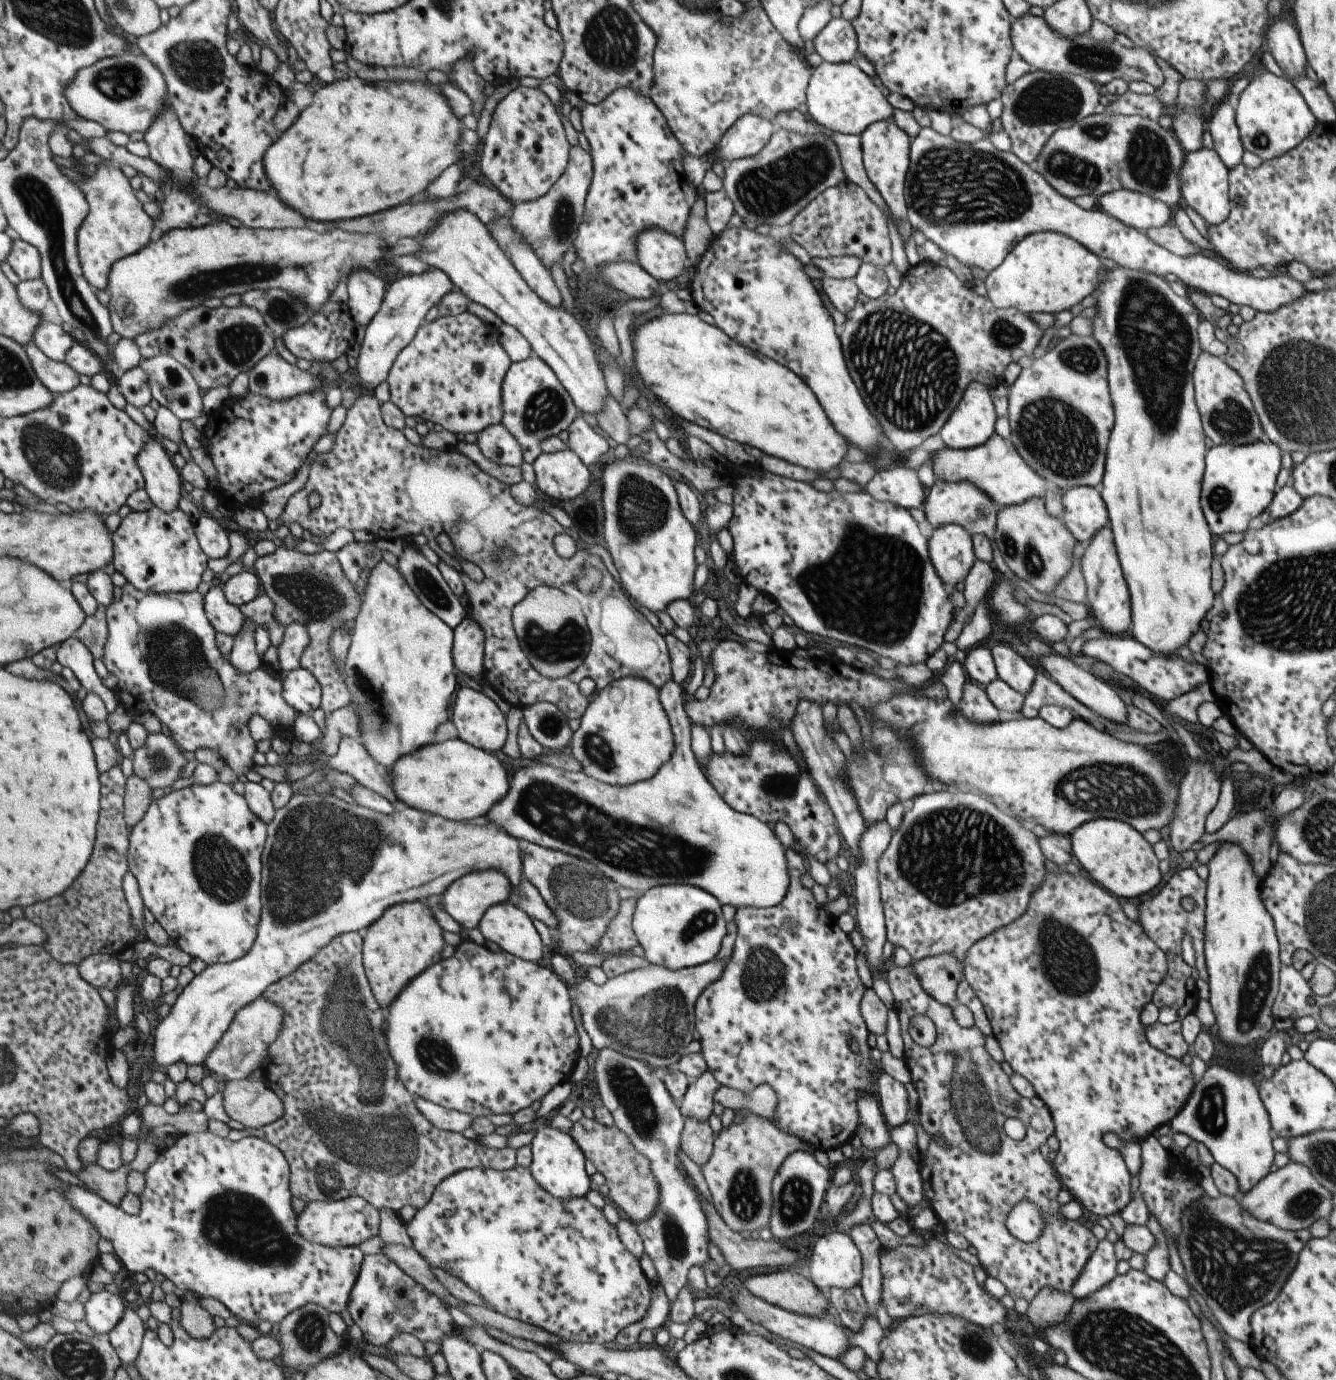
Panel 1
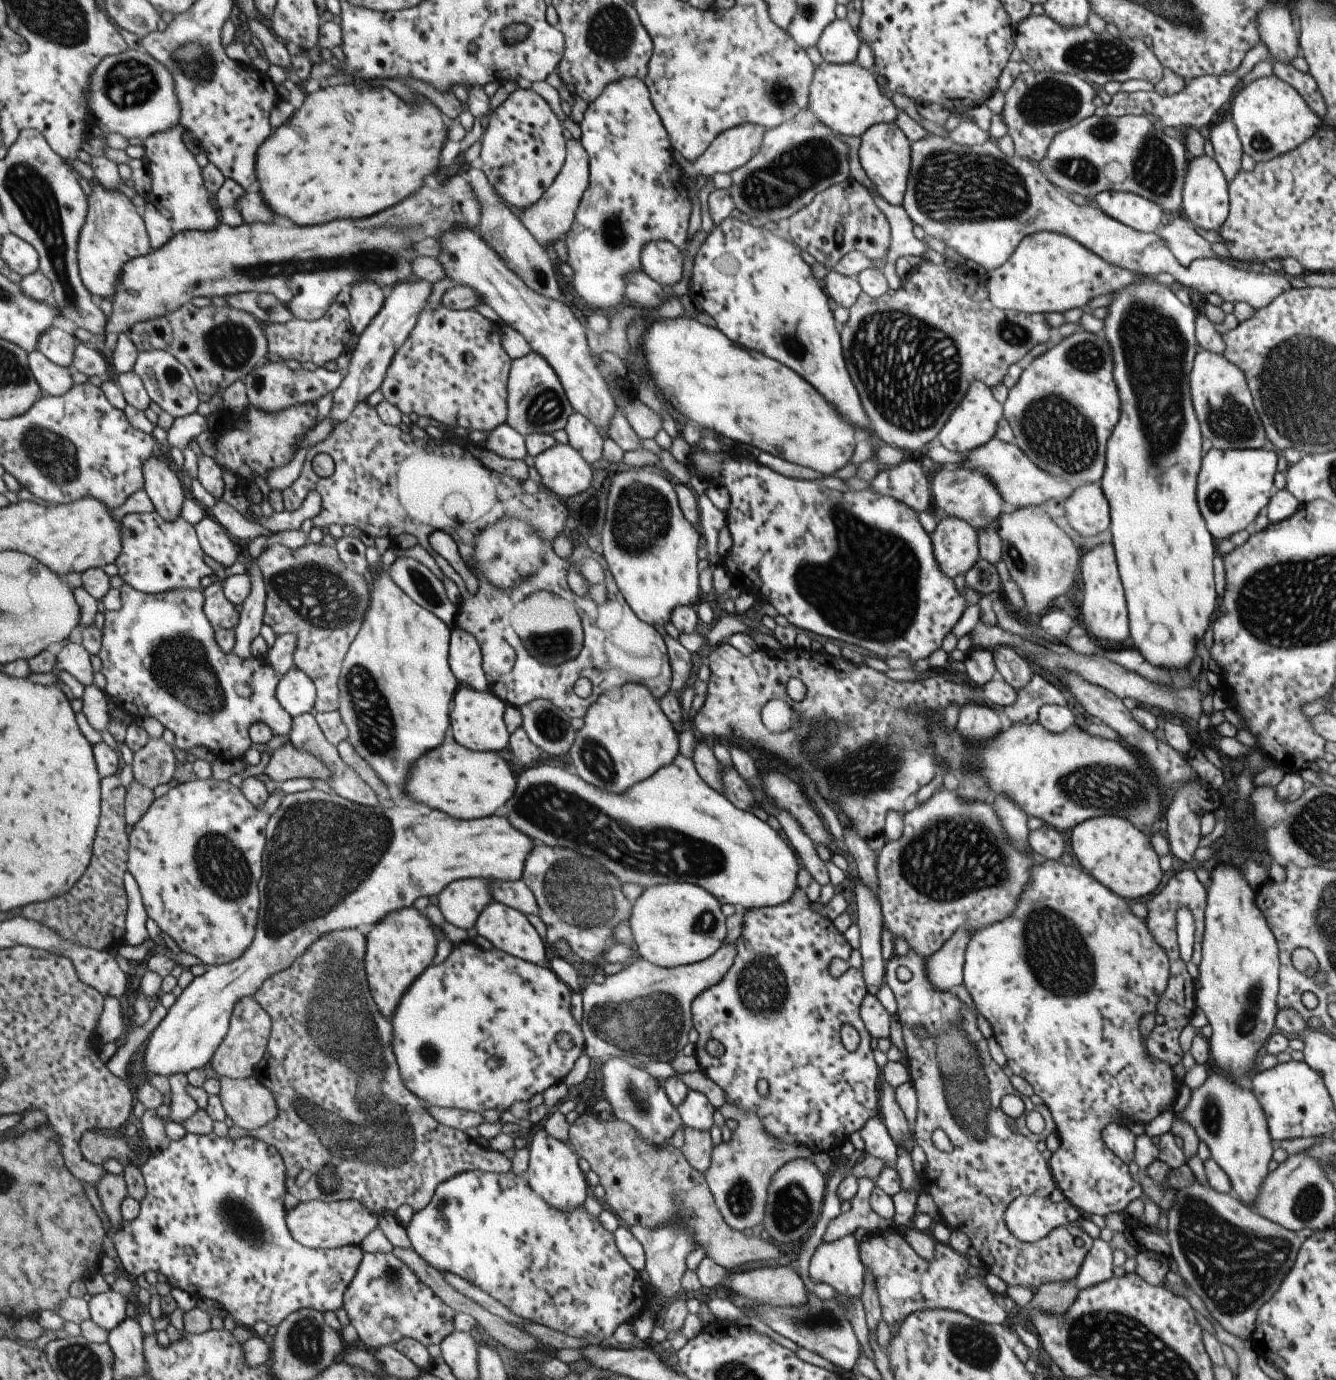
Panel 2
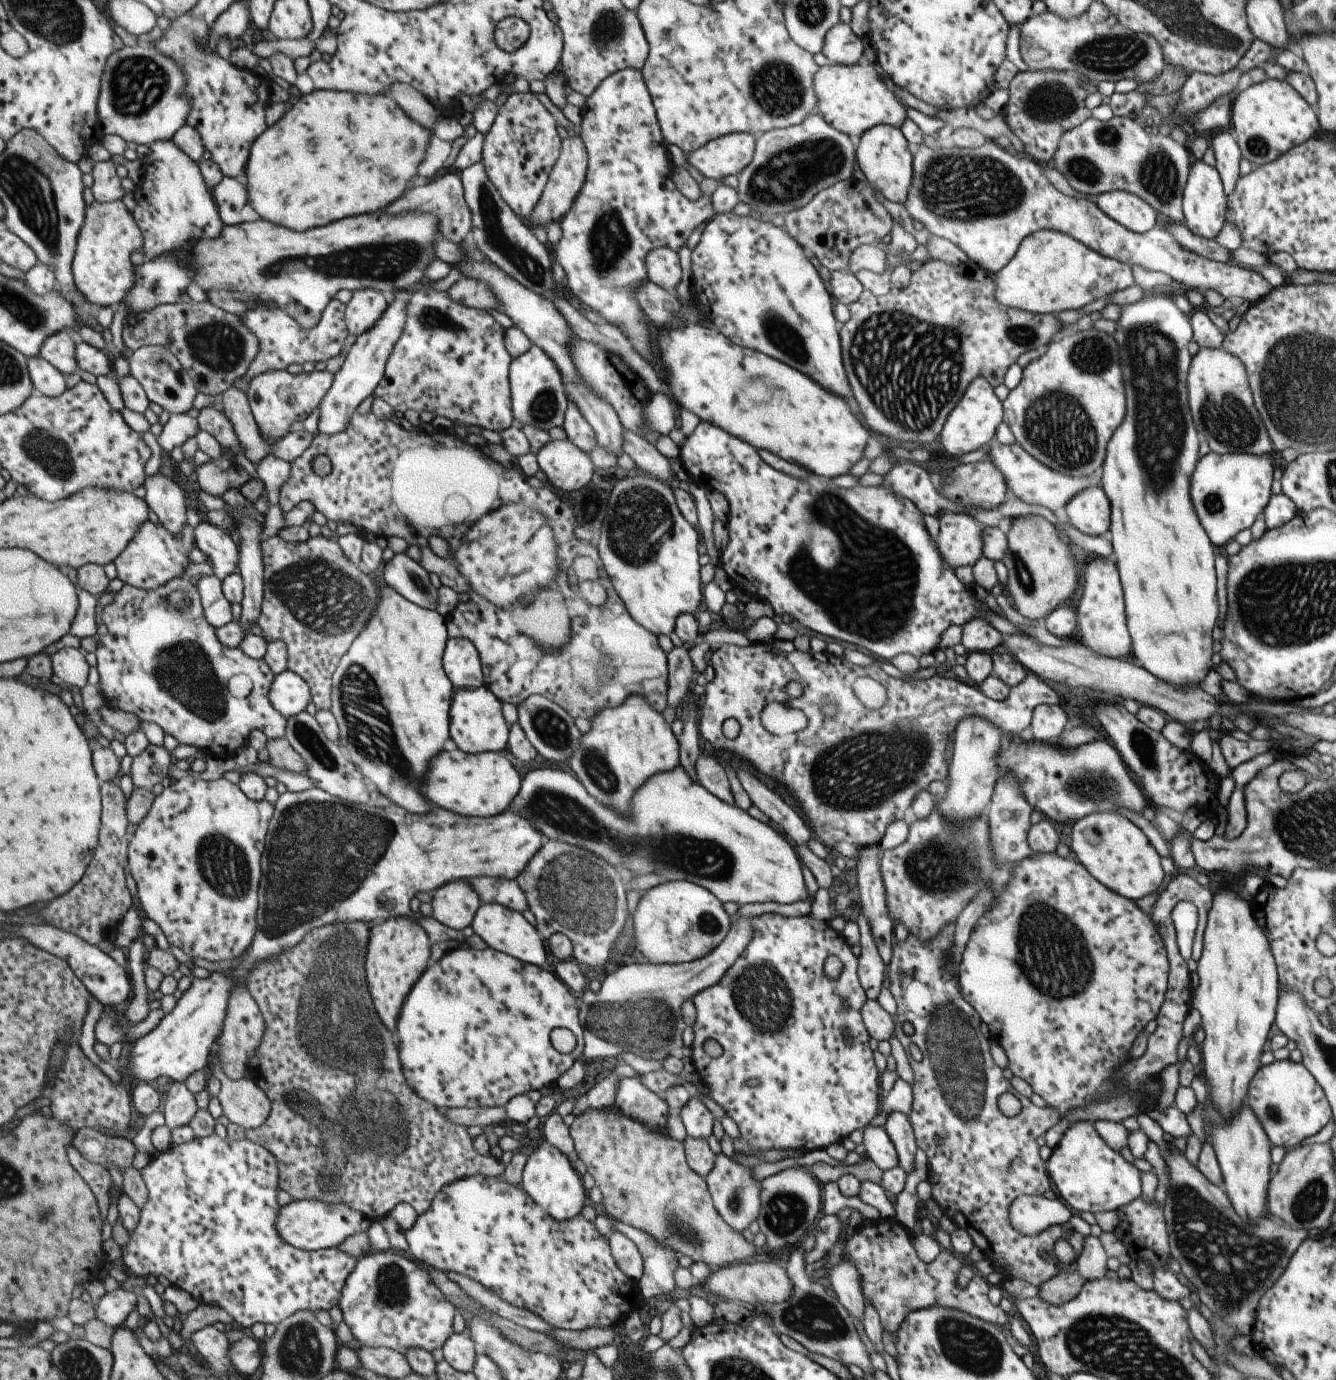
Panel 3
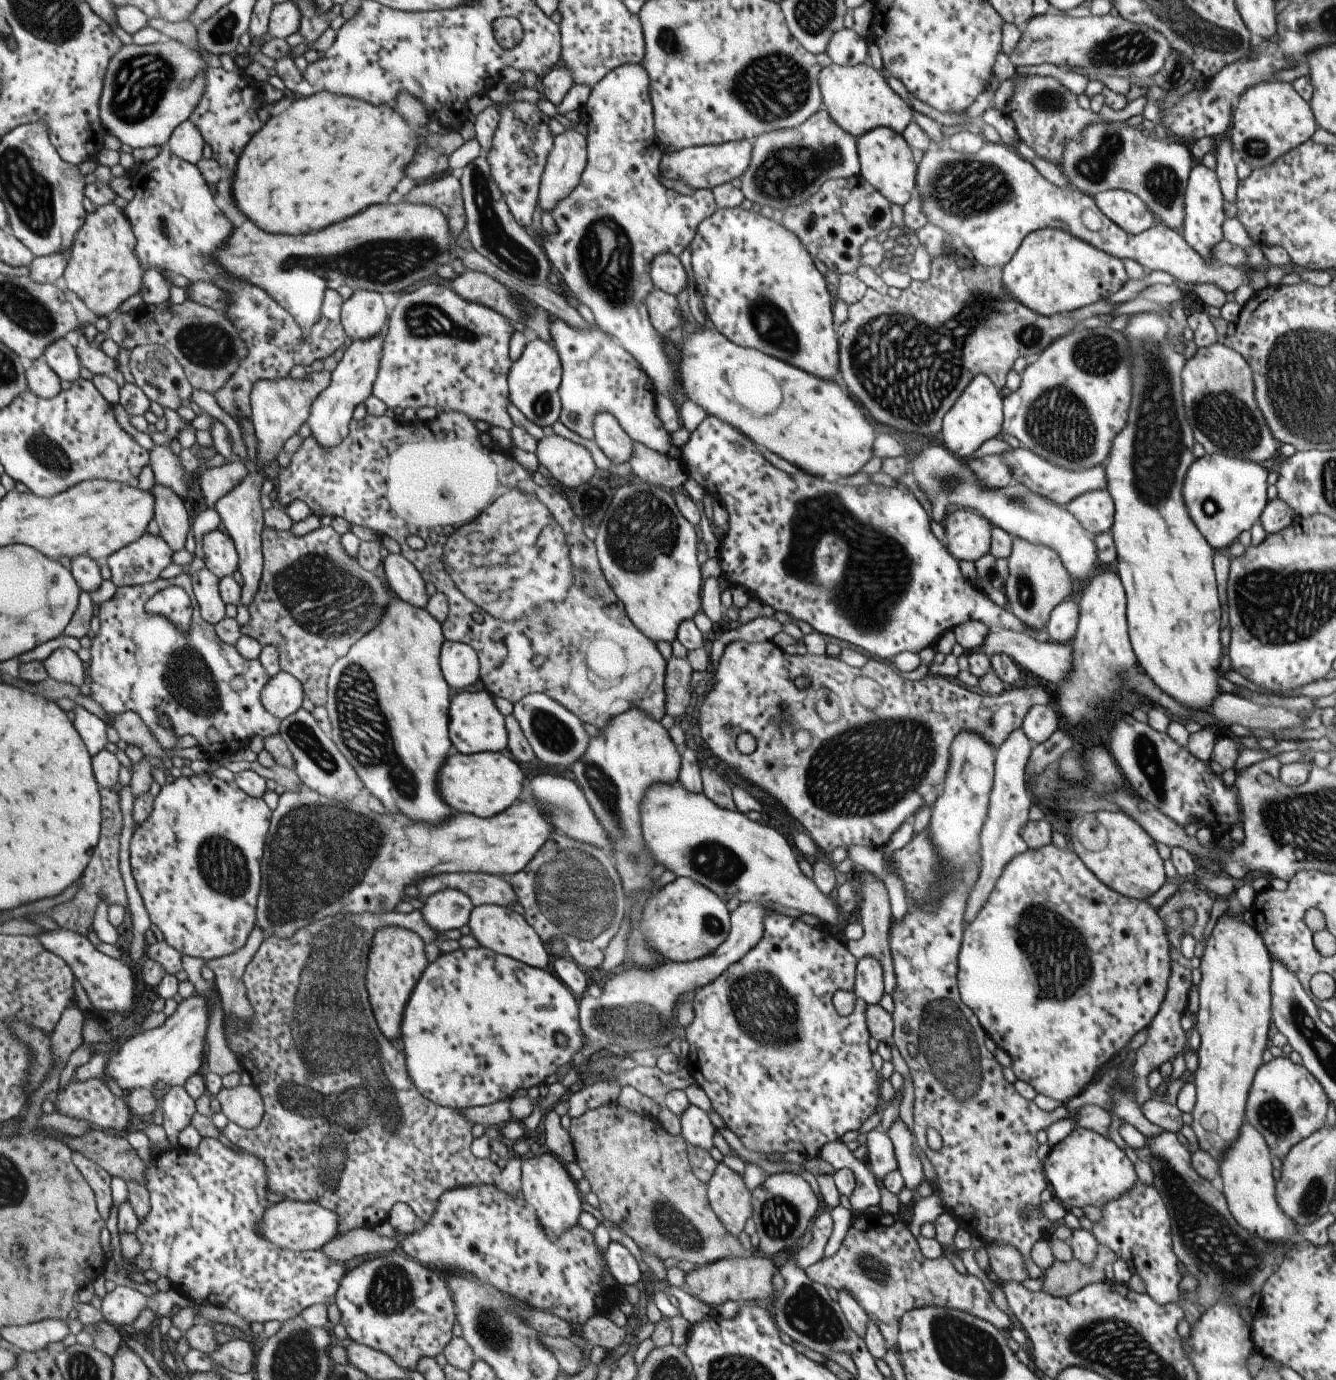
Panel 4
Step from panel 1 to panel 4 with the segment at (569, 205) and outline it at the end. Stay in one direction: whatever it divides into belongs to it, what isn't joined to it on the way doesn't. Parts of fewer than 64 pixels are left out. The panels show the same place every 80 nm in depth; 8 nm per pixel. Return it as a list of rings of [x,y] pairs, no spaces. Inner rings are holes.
[[[565,129],[552,139],[553,148],[546,156],[547,162],[544,164],[539,185],[538,205],[545,213],[549,213],[560,200],[563,200],[578,186],[579,179],[581,179],[583,169],[586,166],[586,141],[583,136],[573,130]]]

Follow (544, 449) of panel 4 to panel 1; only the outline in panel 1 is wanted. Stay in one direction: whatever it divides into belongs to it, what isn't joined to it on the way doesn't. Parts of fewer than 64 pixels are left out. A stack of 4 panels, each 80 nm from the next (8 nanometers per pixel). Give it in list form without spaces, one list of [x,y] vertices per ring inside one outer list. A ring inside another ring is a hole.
[[[567,448],[559,452],[543,452],[534,462],[538,489],[553,500],[569,500],[579,496],[589,486],[591,473],[582,459]]]

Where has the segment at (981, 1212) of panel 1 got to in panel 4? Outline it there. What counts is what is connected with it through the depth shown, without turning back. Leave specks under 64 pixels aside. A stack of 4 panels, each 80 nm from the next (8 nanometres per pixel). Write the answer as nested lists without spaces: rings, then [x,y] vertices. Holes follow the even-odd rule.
[[[962,730],[960,733],[955,735],[955,738],[950,744],[950,755],[948,767],[946,770],[946,775],[944,778],[944,789],[943,794],[938,796],[931,806],[931,816],[928,821],[927,830],[930,834],[930,839],[932,840],[932,851],[936,854],[936,859],[938,860],[938,869],[942,872],[942,876],[939,881],[934,881],[928,891],[943,891],[944,894],[940,897],[939,901],[930,901],[936,906],[936,910],[933,913],[927,913],[926,909],[919,910],[916,907],[909,907],[905,916],[901,919],[901,922],[893,922],[890,933],[889,933],[889,948],[890,955],[892,958],[892,969],[894,972],[895,986],[890,992],[890,996],[893,1001],[893,1010],[890,1012],[892,1016],[892,1023],[894,1024],[892,1030],[892,1044],[896,1046],[900,1055],[902,1056],[905,1064],[908,1066],[909,1074],[912,1076],[912,1085],[914,1088],[914,1098],[912,1105],[912,1118],[913,1118],[913,1129],[912,1135],[915,1138],[917,1146],[921,1148],[926,1159],[931,1163],[933,1170],[936,1174],[936,1190],[940,1196],[944,1206],[944,1210],[951,1218],[958,1224],[959,1227],[965,1229],[969,1234],[975,1234],[983,1240],[984,1244],[1008,1244],[1014,1249],[1018,1250],[1021,1255],[1024,1269],[1028,1274],[1029,1279],[1039,1279],[1044,1276],[1044,1272],[1039,1269],[1034,1263],[1031,1257],[1029,1257],[1029,1250],[1031,1246],[1037,1242],[1039,1239],[1048,1238],[1048,1235],[1053,1232],[1056,1224],[1050,1223],[1045,1217],[1038,1214],[1038,1204],[1039,1194],[1043,1192],[1045,1186],[1047,1186],[1047,1181],[1044,1175],[1044,1170],[1042,1163],[1037,1159],[1035,1151],[1037,1150],[1037,1140],[1035,1139],[1035,1134],[1038,1130],[1045,1130],[1050,1124],[1065,1118],[1067,1111],[1064,1105],[1056,1106],[1053,1110],[1044,1111],[1035,1106],[1033,1101],[1023,1098],[1015,1089],[1012,1083],[1008,1083],[1003,1075],[1001,1075],[1001,1066],[995,1060],[987,1048],[985,1048],[984,1040],[987,1036],[986,1032],[981,1028],[977,1017],[973,1014],[972,1010],[969,1010],[965,1004],[961,1002],[960,996],[958,995],[958,984],[956,981],[956,974],[958,971],[957,957],[958,950],[960,949],[960,940],[962,939],[962,916],[963,909],[966,903],[966,898],[968,892],[972,889],[974,882],[977,880],[980,868],[981,852],[979,850],[979,833],[981,827],[983,826],[983,821],[986,817],[986,810],[988,807],[990,792],[992,789],[992,778],[994,775],[994,754],[997,748],[995,748],[991,743],[988,743],[981,735],[978,735],[975,731]],[[907,1024],[909,1026],[909,1032],[903,1033],[901,1031],[901,1025]],[[907,1044],[913,1044],[915,1046],[915,1056],[909,1056],[905,1046]],[[927,1128],[933,1128],[937,1131],[937,1134],[941,1137],[941,1147],[939,1150],[932,1150],[929,1148],[925,1142],[925,1132]]]

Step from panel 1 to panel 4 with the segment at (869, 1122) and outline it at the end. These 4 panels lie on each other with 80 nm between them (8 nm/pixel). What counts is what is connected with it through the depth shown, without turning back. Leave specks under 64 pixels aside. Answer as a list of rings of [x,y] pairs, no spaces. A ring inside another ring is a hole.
[[[871,1129],[866,1134],[866,1154],[864,1162],[875,1176],[882,1178],[897,1169],[894,1150],[886,1131]]]

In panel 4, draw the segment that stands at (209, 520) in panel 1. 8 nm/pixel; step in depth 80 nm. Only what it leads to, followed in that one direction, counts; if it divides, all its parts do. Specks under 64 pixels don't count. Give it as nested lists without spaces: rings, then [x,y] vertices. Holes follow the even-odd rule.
[[[224,528],[204,534],[200,552],[205,568],[214,572],[220,579],[240,570],[240,556],[235,541]]]

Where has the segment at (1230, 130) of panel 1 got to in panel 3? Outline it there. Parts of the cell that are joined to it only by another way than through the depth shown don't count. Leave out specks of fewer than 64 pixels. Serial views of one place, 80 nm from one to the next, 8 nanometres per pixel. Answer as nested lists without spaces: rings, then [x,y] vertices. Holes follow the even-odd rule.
[[[1221,129],[1210,138],[1211,150],[1214,154],[1214,167],[1219,173],[1223,190],[1231,194],[1237,178],[1239,178],[1238,160],[1240,150],[1233,133]]]

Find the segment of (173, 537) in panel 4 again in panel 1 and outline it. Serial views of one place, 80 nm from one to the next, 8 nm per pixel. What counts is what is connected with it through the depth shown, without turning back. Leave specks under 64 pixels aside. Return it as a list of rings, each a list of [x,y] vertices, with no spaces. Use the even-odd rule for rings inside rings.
[[[153,433],[139,453],[138,465],[144,474],[146,489],[153,504],[161,510],[173,512],[182,499],[183,478],[181,470],[173,465],[157,434]]]

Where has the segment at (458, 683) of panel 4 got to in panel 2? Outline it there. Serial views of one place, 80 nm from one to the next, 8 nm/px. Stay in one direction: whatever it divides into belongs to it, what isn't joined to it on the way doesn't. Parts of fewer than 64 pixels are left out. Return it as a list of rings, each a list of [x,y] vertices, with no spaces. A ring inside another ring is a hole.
[[[461,627],[453,628],[450,648],[450,665],[455,676],[465,686],[489,692],[489,679],[485,678],[483,670],[483,652],[479,639],[464,631]]]

